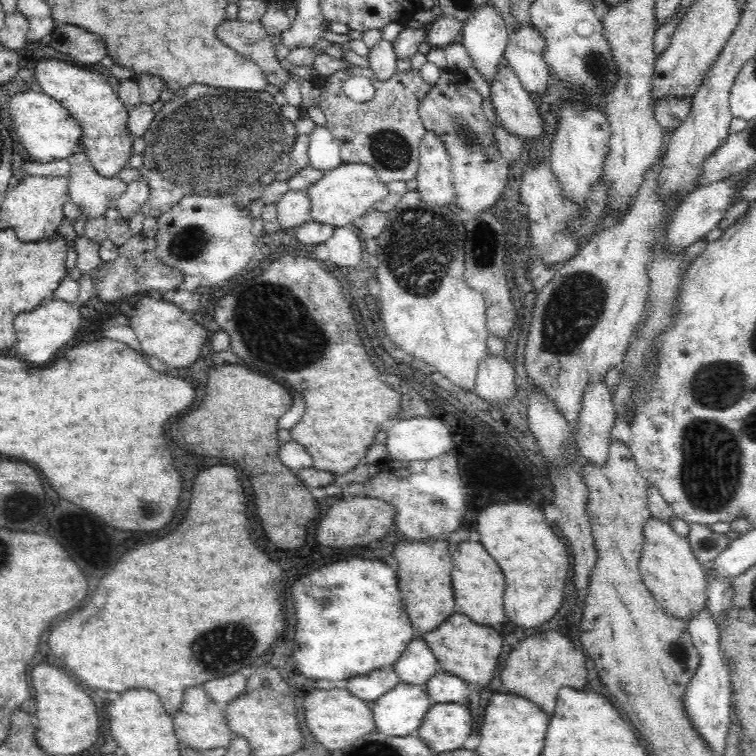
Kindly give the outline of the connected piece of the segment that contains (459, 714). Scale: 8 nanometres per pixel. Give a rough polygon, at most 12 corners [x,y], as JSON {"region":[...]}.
{"region":[[434,702],[416,732],[434,755],[462,749],[470,709]]}

